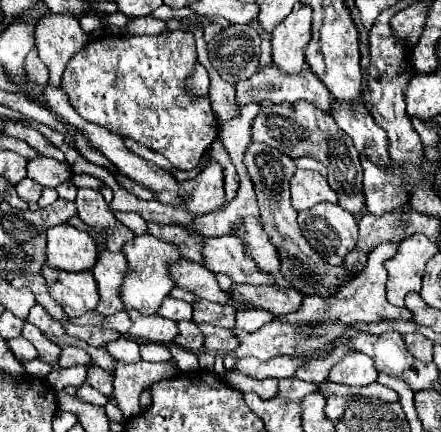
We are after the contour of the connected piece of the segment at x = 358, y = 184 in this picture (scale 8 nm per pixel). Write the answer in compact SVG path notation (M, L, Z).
M297 101L297 103L281 103L281 105L273 105L267 109L259 109L257 117L269 117L267 125L259 131L259 141L279 149L281 153L289 155L291 159L297 157L313 157L319 163L323 163L327 167L327 181L331 185L331 189L337 193L339 197L339 205L353 213L355 217L361 213L363 205L365 205L365 195L363 195L363 169L361 169L361 161L359 161L359 153L353 147L353 141L349 141L347 133L343 133L335 119L317 109L315 105L309 105L307 101Z

